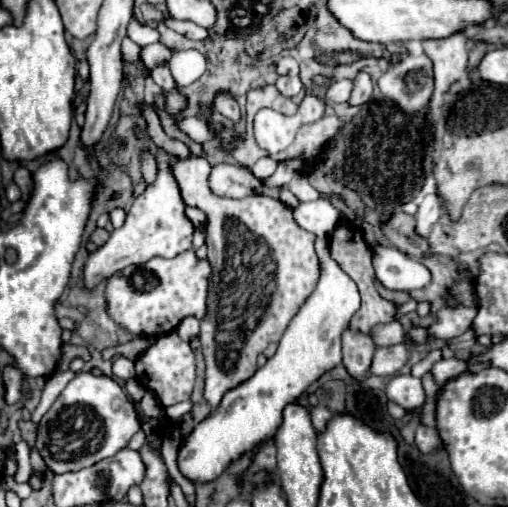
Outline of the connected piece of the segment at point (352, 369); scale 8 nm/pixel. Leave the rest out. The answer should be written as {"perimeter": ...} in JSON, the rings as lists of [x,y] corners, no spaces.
{"perimeter":[[[348,327],[344,329],[344,333],[342,333],[344,365],[354,379],[364,379],[368,375],[374,349],[376,349],[376,345],[370,339],[370,335],[360,333],[360,331],[352,331]]]}

